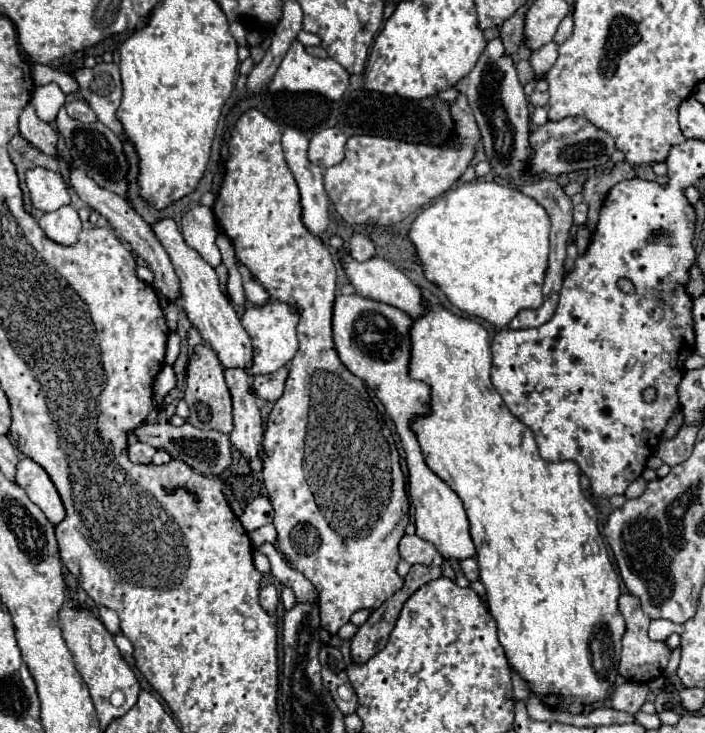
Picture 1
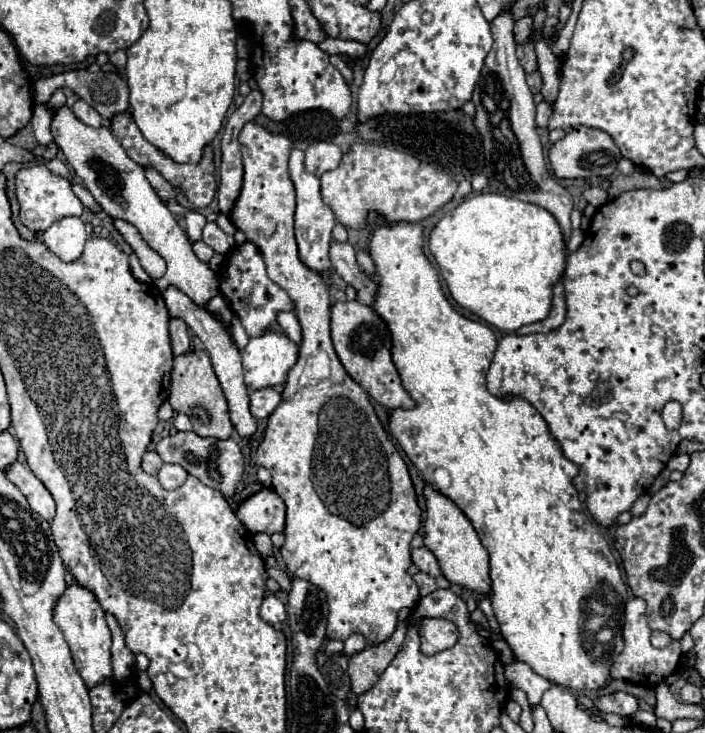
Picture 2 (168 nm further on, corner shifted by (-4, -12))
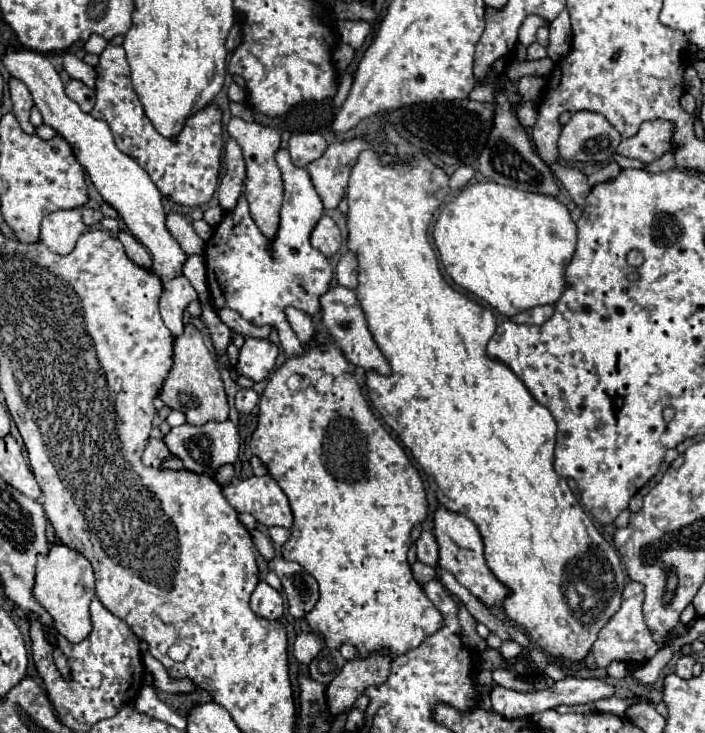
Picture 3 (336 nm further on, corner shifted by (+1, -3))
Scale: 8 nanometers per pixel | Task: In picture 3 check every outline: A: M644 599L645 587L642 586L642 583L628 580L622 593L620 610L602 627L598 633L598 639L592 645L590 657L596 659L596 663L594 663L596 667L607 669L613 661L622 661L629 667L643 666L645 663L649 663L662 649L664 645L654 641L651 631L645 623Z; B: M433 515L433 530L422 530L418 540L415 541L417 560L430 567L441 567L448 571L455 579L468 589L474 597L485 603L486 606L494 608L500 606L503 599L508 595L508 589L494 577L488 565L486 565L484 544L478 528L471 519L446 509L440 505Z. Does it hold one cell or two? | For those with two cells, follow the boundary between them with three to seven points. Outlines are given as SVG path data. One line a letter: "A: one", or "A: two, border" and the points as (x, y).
A: one
B: two, border (433, 530), (433, 537), (438, 549), (437, 565)

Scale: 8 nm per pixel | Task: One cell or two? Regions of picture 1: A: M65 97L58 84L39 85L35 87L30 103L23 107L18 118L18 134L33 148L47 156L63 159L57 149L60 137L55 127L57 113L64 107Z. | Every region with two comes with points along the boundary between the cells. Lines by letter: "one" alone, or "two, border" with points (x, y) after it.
A: two, border (30, 103), (41, 119), (54, 124)

